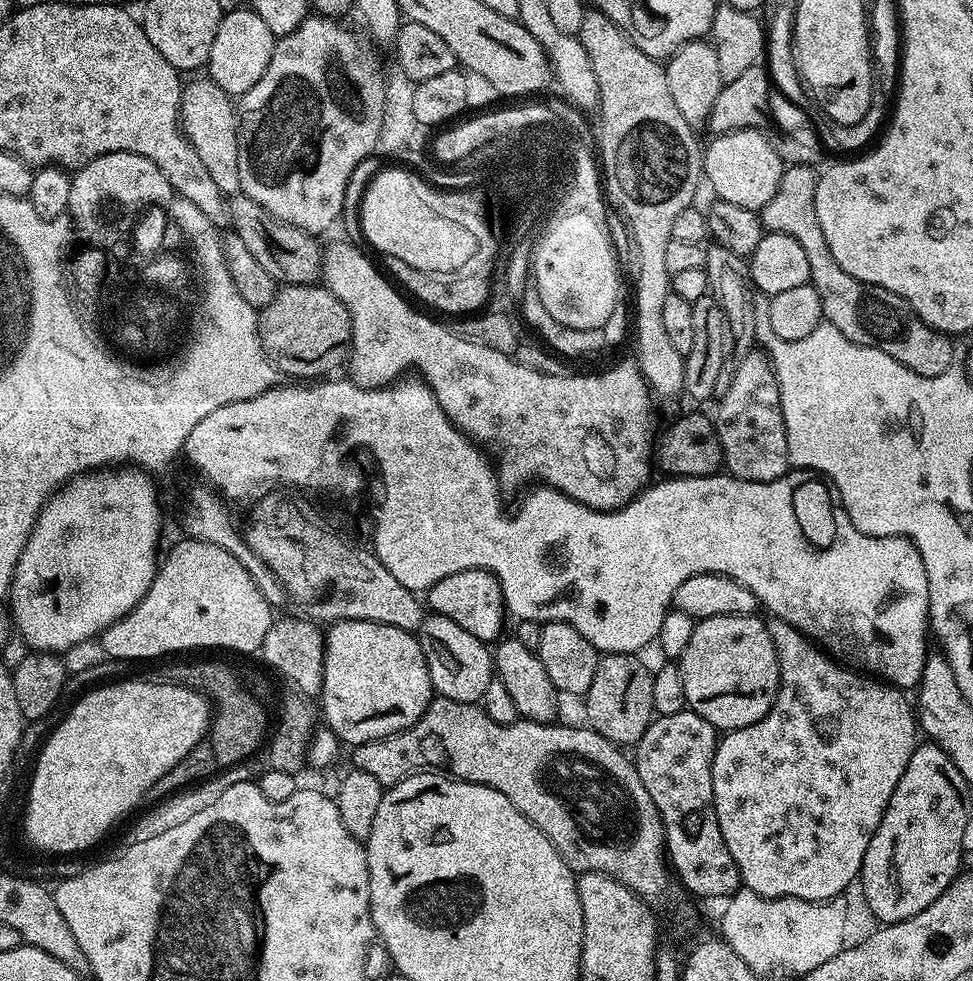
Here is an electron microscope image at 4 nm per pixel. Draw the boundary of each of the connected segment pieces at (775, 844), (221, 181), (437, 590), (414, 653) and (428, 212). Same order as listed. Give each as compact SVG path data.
M769 619L767 626L780 663L780 689L775 704L758 722L745 728L735 728L734 731L725 732L719 737L712 763L714 806L718 814L718 826L722 826L726 850L730 850L730 858L734 858L738 866L743 887L766 898L789 896L803 900L832 900L835 896L847 893L847 888L857 883L860 867L866 858L866 846L870 846L870 838L874 838L874 830L878 830L878 822L882 822L882 814L898 786L898 778L902 778L914 750L918 747L918 721L909 697L907 700L904 697L907 695L895 684L861 674L837 662L803 632L799 632L784 620Z
M210 78L192 80L183 85L180 94L180 127L184 129L184 137L194 146L198 158L210 170L210 178L218 182L218 190L225 194L240 192L240 179L238 178L238 138L236 137L237 109L234 107L233 97L225 94Z
M477 568L458 570L458 574L450 574L450 578L442 578L442 582L434 582L434 586L428 588L426 604L435 615L450 618L450 622L462 626L462 630L474 634L474 638L479 640L496 642L505 635L504 595L502 594L502 586L493 572Z
M338 620L329 628L324 637L324 681L318 697L323 723L348 746L414 726L434 699L419 639L398 626L369 620Z
M388 168L385 172L378 173L377 176L369 182L368 189L364 192L364 201L360 204L360 228L364 231L365 238L368 239L378 251L385 252L385 257L406 262L410 266L414 266L414 270L426 270L427 272L452 272L465 265L473 254L472 235L470 235L470 230L468 228L462 227L459 219L452 217L451 220L450 217L443 216L439 211L443 212L439 207L434 206L433 201L429 199L429 197L421 196L417 177L412 177L404 168Z

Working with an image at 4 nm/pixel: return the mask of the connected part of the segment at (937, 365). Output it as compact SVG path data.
M787 165L778 182L778 190L774 190L774 198L766 202L759 214L765 232L790 234L790 238L795 238L802 246L802 251L810 261L810 282L814 290L818 290L818 298L822 298L824 320L842 330L850 342L882 350L890 354L890 358L902 362L902 366L914 374L937 376L949 371L953 367L953 341L945 333L922 322L922 318L918 318L914 309L902 298L898 298L898 294L882 286L858 282L858 278L850 278L850 274L846 274L846 270L834 262L834 254L830 254L830 246L826 246L822 226L818 226L818 218L814 214L817 179L818 172L813 165Z

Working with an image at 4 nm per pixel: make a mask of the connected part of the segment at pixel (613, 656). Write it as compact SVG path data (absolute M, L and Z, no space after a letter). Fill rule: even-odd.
M610 652L601 655L598 670L594 670L594 682L583 697L582 703L588 711L587 723L593 732L602 734L611 744L635 746L640 743L642 734L654 719L653 673L648 672L641 657L627 652Z

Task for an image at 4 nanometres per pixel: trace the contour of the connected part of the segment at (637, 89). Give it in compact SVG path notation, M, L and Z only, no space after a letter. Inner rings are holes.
M599 10L585 11L579 38L582 46L586 46L586 55L590 58L594 78L598 78L600 87L598 160L602 165L606 196L611 203L613 200L620 207L621 214L628 219L628 228L636 243L636 260L640 263L640 269L636 272L636 308L634 304L634 363L657 397L681 395L684 392L684 357L674 350L662 323L662 306L670 291L666 242L673 240L674 218L678 218L682 210L693 207L696 187L702 184L702 144L696 141L697 133L686 122L686 118L682 118L678 106L674 106L674 98L670 98L670 86L666 86L665 65L657 57L647 56L638 50L628 33Z

